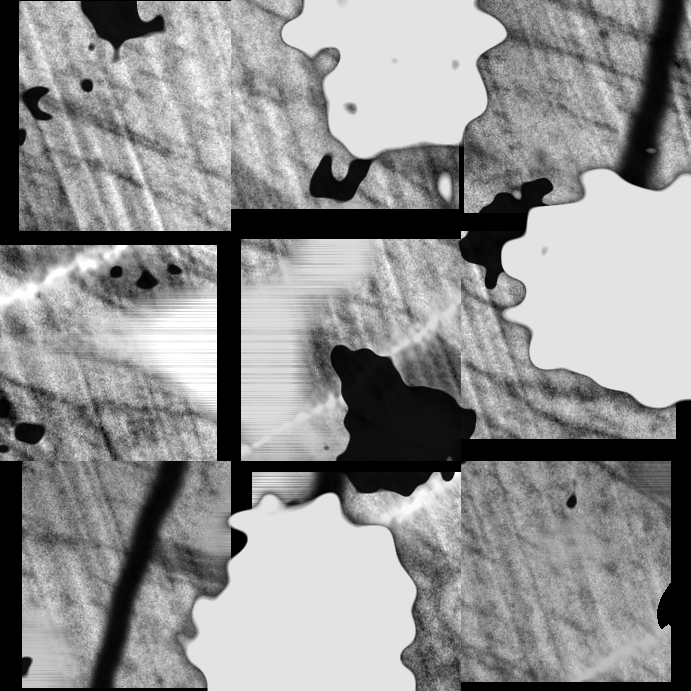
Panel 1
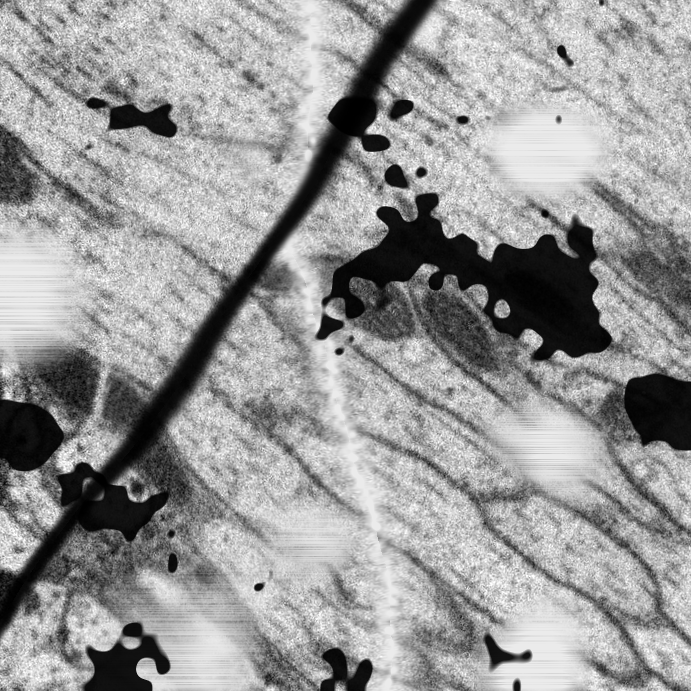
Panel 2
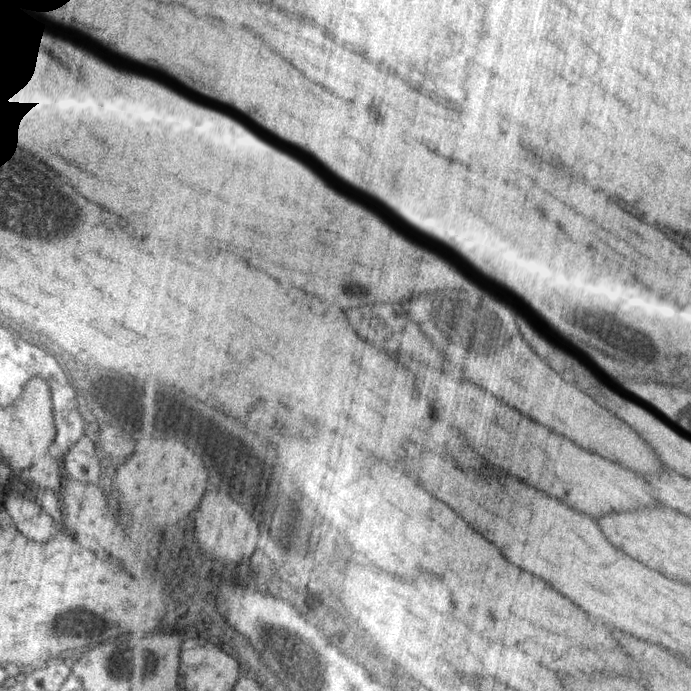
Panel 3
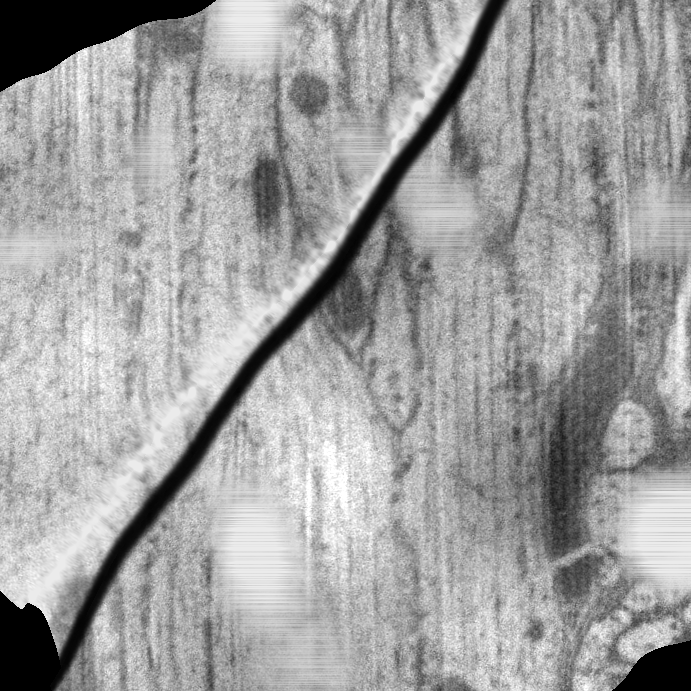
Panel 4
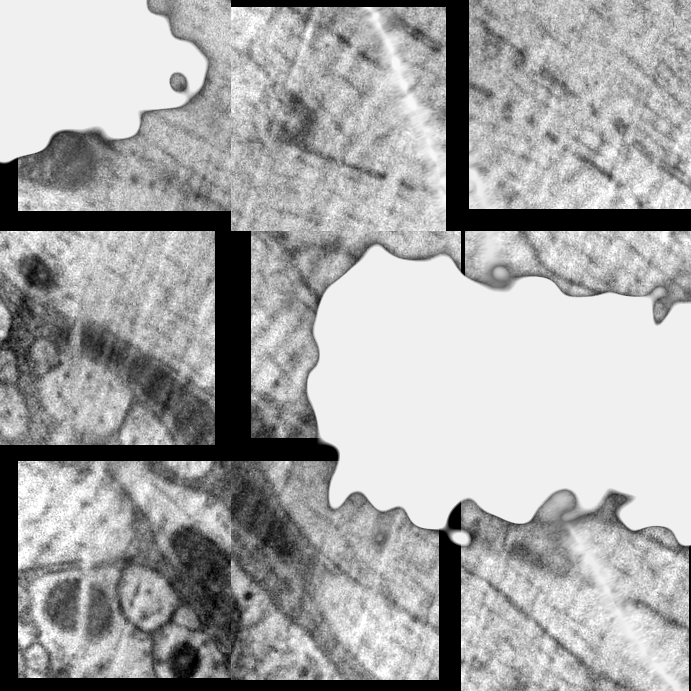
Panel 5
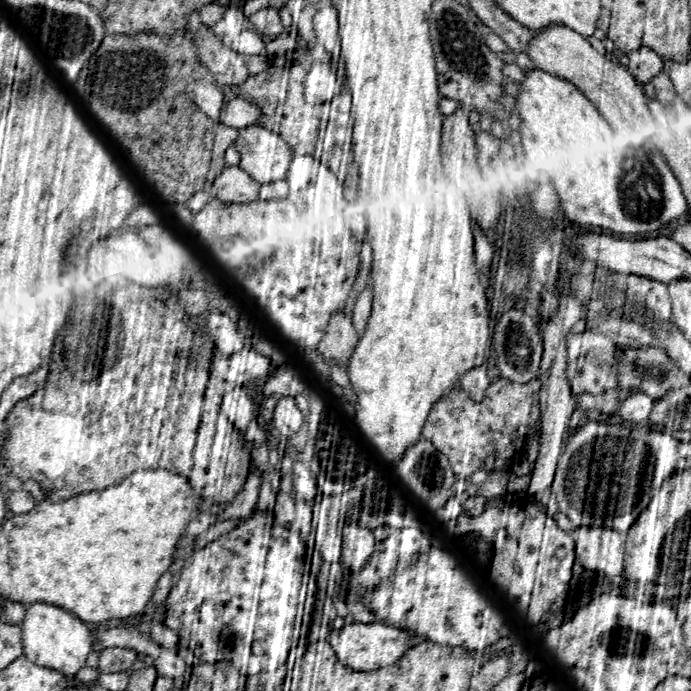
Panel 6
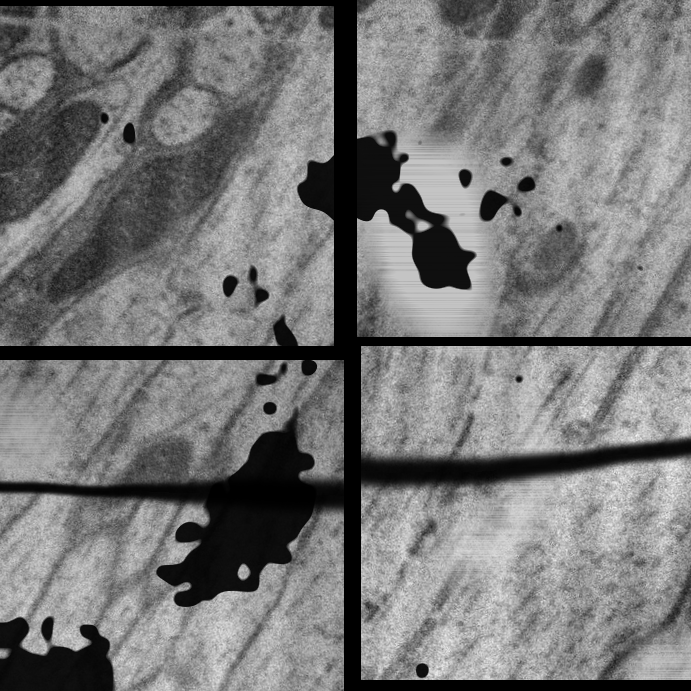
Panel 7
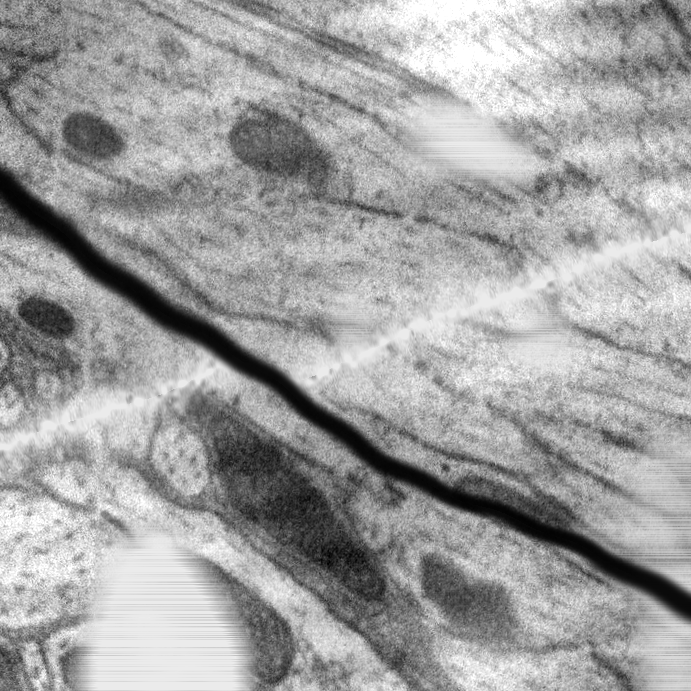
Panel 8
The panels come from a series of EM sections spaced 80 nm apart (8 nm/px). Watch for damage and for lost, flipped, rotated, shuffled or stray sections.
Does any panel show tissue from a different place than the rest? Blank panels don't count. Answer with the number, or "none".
6

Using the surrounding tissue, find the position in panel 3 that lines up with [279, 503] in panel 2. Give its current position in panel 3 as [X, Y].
[389, 520]

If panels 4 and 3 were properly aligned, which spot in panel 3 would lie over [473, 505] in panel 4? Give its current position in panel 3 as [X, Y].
[242, 339]

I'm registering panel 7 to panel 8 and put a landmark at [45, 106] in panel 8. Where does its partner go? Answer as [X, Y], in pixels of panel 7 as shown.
[621, 37]

